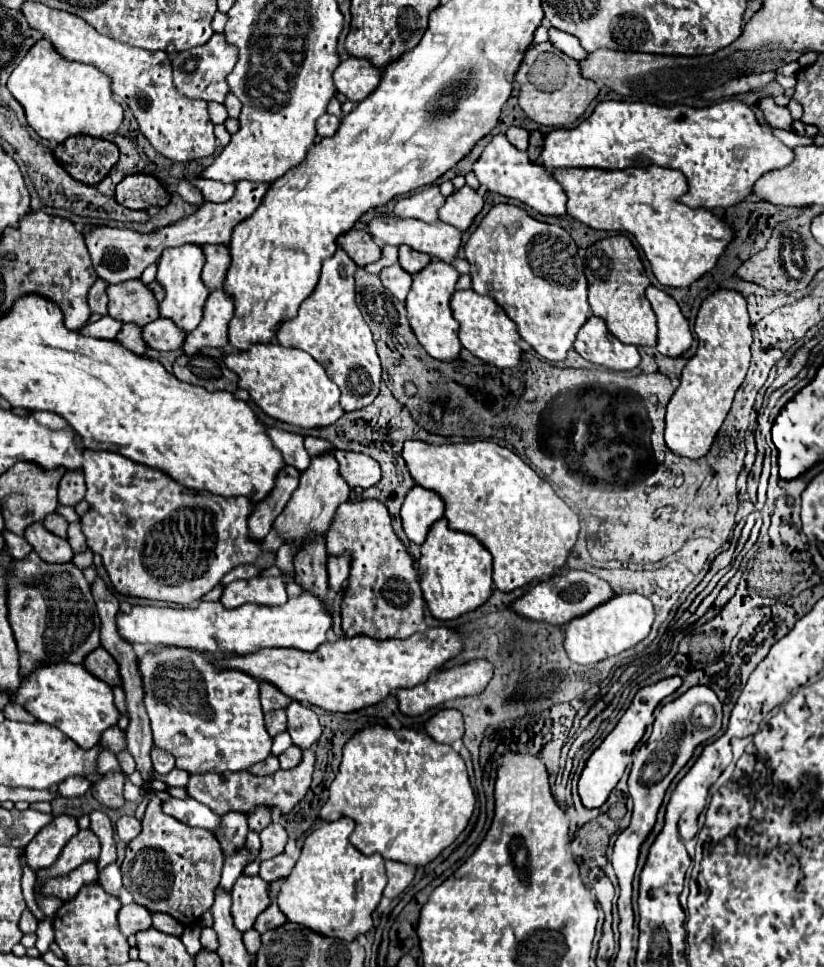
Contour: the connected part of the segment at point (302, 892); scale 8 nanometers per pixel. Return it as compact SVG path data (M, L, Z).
M340 818L336 822L324 822L306 836L302 854L286 876L286 882L280 886L276 898L280 912L288 922L348 942L372 928L372 912L376 910L386 886L384 858L378 854L364 856L358 852L348 840L352 830L354 822Z

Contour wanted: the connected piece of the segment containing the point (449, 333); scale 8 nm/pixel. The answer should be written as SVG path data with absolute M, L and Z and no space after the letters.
M432 260L430 266L426 266L422 272L414 274L412 288L406 298L406 310L408 310L408 322L410 328L416 334L416 340L422 344L422 348L436 360L452 362L460 356L462 344L458 338L458 322L452 316L450 310L450 296L454 294L454 286L458 282L458 272L452 264L446 264L442 260Z

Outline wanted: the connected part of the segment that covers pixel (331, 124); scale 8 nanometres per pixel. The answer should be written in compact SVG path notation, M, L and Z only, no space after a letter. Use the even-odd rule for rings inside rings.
M324 114L324 116L320 116L320 118L316 120L316 130L318 130L318 134L320 134L322 138L334 136L334 132L338 130L338 124L340 124L340 120L338 120L336 116Z

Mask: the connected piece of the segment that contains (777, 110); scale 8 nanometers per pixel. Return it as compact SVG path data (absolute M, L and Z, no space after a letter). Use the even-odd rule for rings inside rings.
M772 98L760 100L760 108L762 108L762 112L764 112L766 122L768 122L772 128L782 128L782 130L792 132L792 122L794 122L794 120L792 120L788 108L776 106Z

